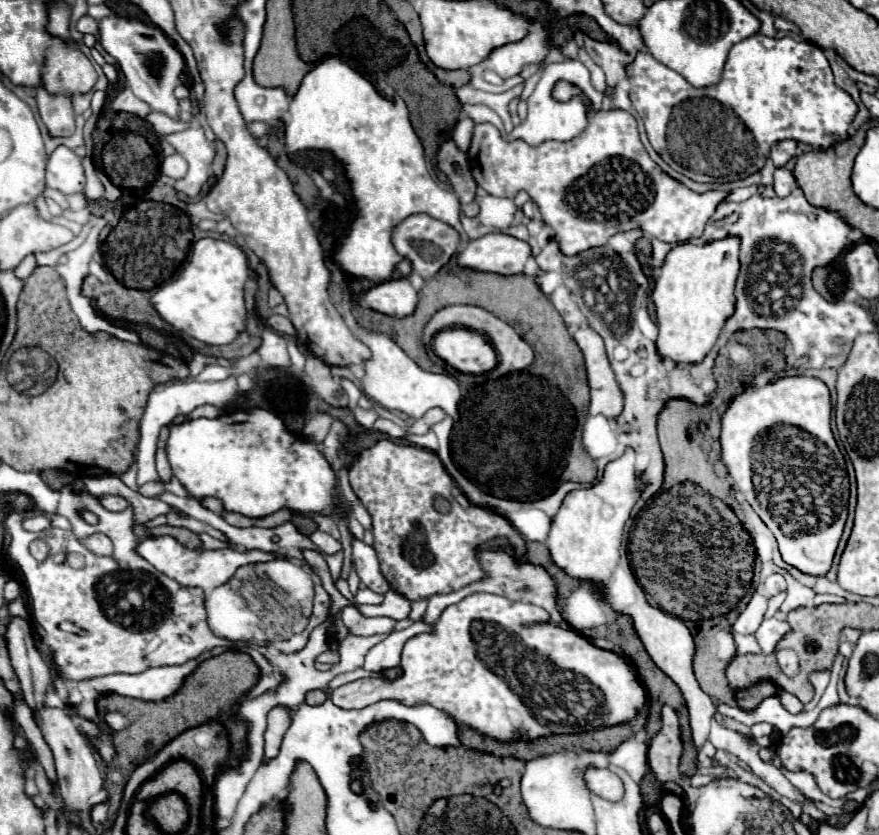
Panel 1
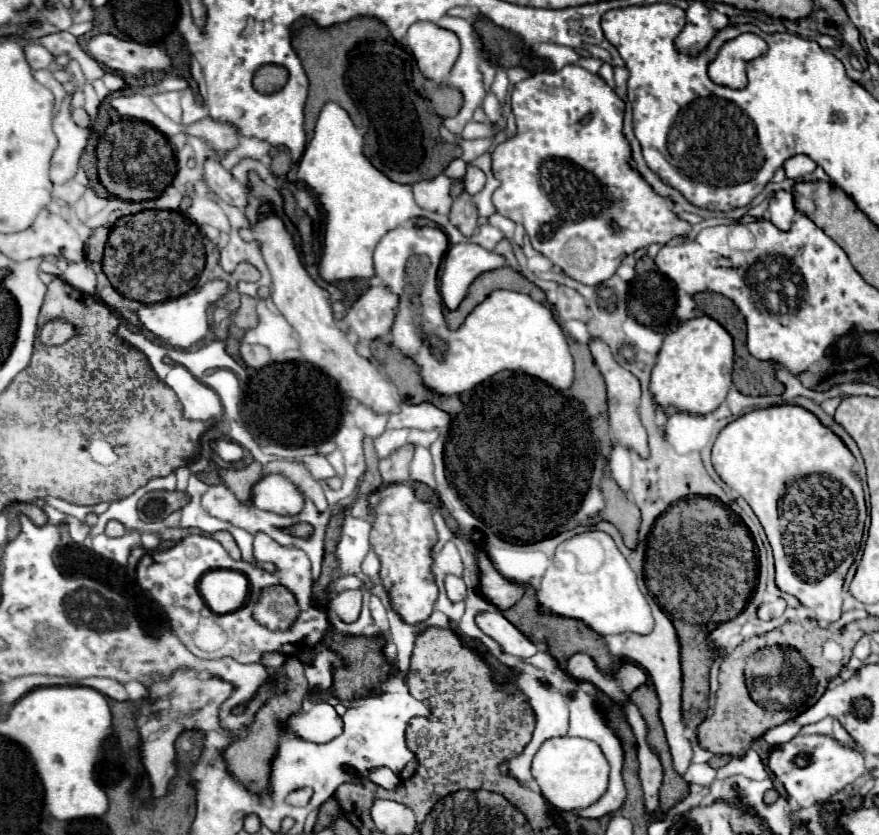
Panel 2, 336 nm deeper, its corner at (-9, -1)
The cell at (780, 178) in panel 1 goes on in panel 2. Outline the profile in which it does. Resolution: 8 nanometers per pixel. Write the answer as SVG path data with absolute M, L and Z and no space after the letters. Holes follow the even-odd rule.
M776 192L770 200L770 206L768 206L768 220L782 232L788 232L790 226L792 226L792 218L796 214L796 208L794 208L794 198L790 192Z

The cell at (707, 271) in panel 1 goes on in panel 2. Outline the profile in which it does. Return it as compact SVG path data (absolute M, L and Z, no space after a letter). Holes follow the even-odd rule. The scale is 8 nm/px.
M708 316L686 320L664 338L652 370L650 394L660 408L674 408L688 414L710 414L726 400L728 378L732 380L732 366L732 336Z

